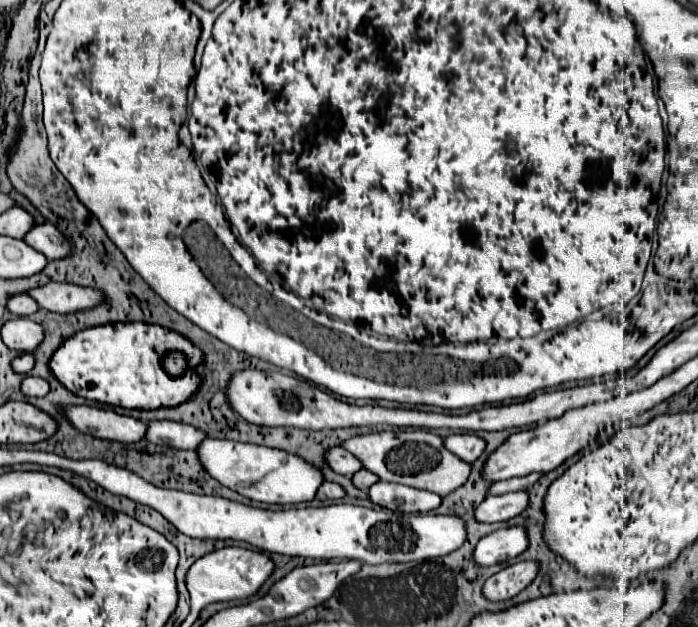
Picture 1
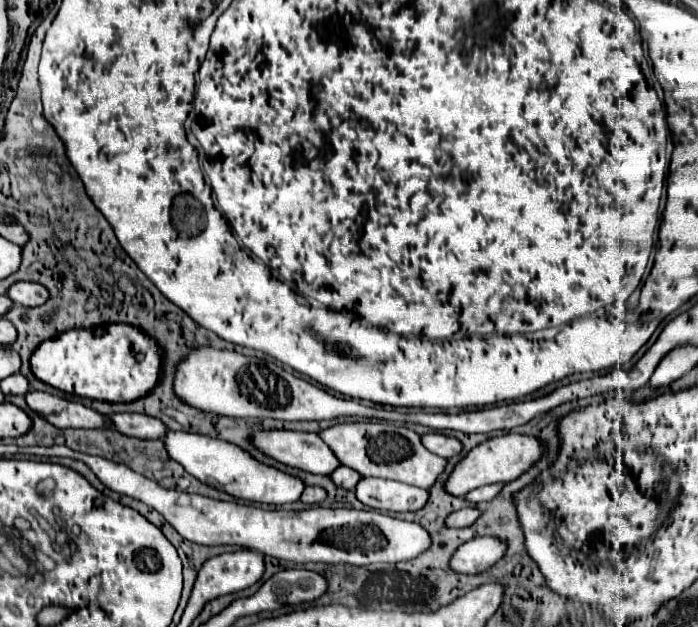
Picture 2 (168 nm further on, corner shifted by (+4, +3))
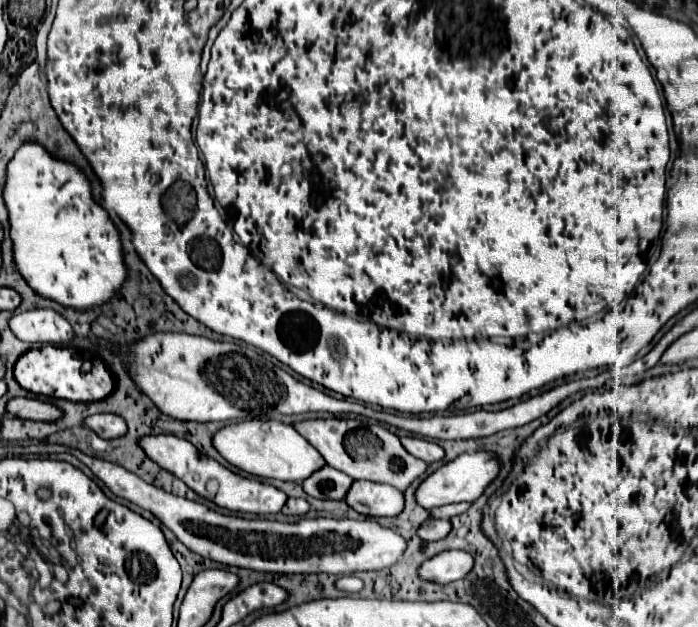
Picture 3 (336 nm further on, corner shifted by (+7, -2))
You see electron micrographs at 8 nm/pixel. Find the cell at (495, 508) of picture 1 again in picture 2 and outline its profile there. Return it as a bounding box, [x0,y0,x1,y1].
[445,506,479,528]

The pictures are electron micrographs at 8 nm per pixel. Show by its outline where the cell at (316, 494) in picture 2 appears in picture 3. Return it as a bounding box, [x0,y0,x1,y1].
[282,499,310,515]

